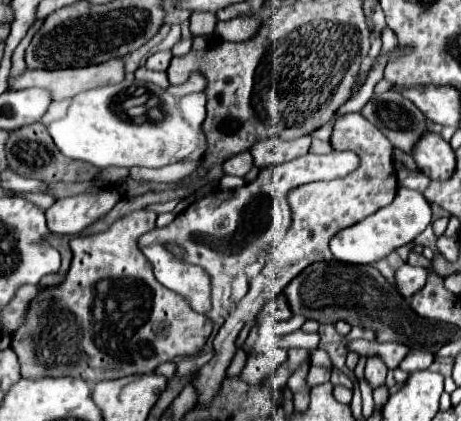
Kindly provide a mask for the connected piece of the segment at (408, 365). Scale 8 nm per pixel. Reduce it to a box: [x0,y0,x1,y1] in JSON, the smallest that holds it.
[400,351,434,373]

